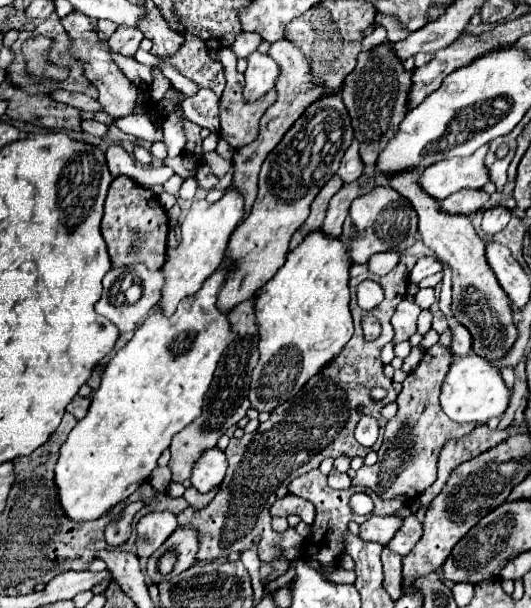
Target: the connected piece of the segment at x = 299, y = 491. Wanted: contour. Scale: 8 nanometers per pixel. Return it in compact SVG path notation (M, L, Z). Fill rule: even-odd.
M310 470L310 474L302 474L302 478L294 478L294 482L290 482L290 494L296 494L300 498L310 500L316 506L316 518L314 524L310 526L312 532L310 536L304 540L304 558L314 560L320 564L320 574L326 578L326 574L330 574L330 570L334 570L334 566L340 564L340 558L346 554L346 532L348 532L348 524L354 520L358 524L364 522L362 516L352 514L348 500L354 492L360 492L362 488L348 488L348 490L334 490L328 486L326 482L328 478L320 472L320 470Z

